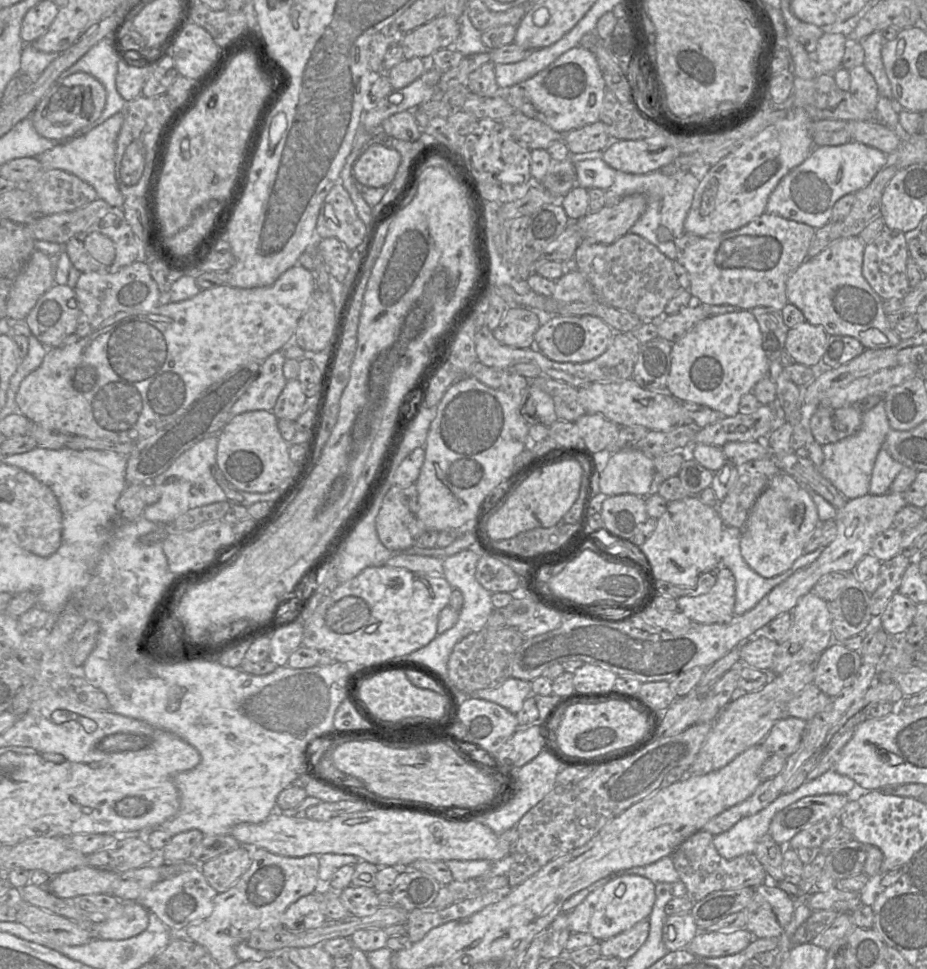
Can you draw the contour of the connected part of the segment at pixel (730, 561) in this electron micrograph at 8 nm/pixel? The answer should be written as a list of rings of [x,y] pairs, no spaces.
[[[732,528],[732,534],[729,534],[729,539],[725,540],[725,555],[723,557],[723,564],[727,569],[729,569],[735,578],[735,605],[734,613],[735,615],[741,615],[750,609],[752,609],[764,596],[766,596],[775,586],[782,583],[792,574],[794,574],[799,569],[809,566],[813,563],[822,553],[823,548],[820,547],[808,554],[803,554],[798,559],[796,559],[790,569],[782,574],[775,577],[764,578],[753,571],[748,564],[743,559],[740,552],[740,539],[742,536],[743,529]]]

